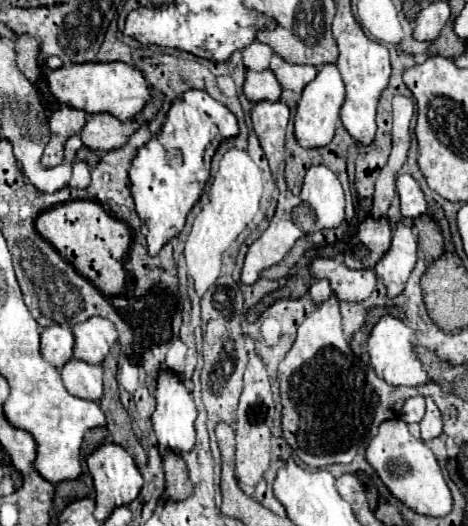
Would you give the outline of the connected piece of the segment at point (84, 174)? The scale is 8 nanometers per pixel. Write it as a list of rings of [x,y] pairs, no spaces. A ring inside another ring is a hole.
[[[76,160],[68,186],[72,186],[72,188],[86,188],[88,184],[90,184],[90,168],[88,168],[86,162]]]

